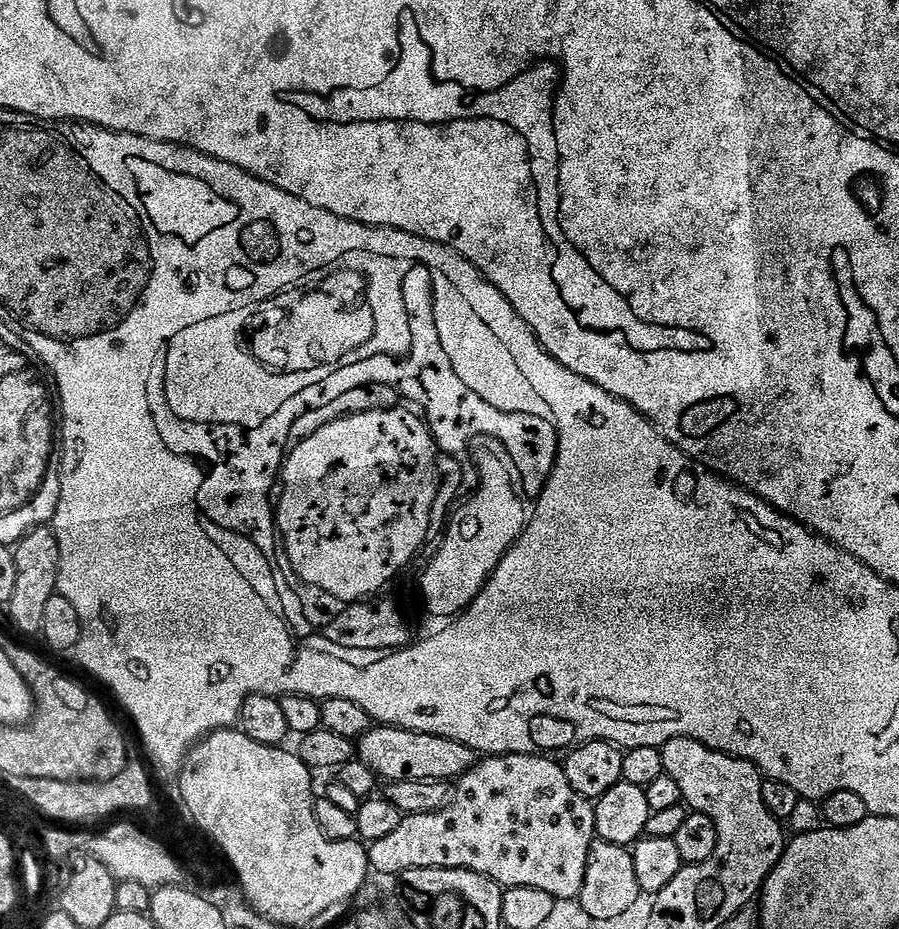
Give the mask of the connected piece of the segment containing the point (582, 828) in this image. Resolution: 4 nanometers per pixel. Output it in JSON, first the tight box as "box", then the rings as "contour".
{"box":[368,753,596,900],"contour":[[[510,753],[508,756],[489,756],[477,759],[477,762],[469,772],[465,772],[459,777],[454,788],[452,801],[446,807],[437,812],[428,814],[418,814],[417,816],[405,816],[402,826],[394,830],[394,834],[387,835],[381,840],[371,841],[368,848],[368,862],[373,869],[381,873],[384,878],[396,878],[400,873],[411,868],[468,868],[471,872],[477,872],[483,876],[489,876],[495,884],[503,886],[505,889],[517,888],[518,886],[534,886],[536,890],[546,890],[558,900],[575,900],[582,890],[582,882],[586,878],[586,862],[592,849],[593,840],[596,835],[596,809],[593,801],[587,800],[574,786],[570,786],[570,778],[566,778],[563,763],[554,761],[544,754],[527,756],[526,754]]]}

